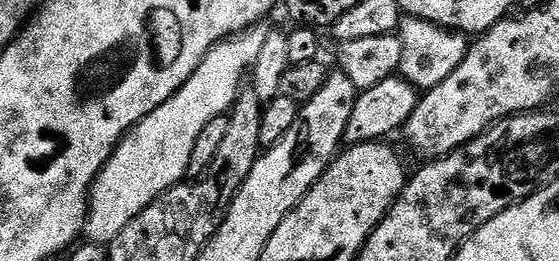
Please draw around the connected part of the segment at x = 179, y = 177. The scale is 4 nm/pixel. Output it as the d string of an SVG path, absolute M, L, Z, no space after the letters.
M255 33L225 39L211 48L181 90L123 136L111 160L91 185L85 228L90 242L110 245L133 217L140 215L154 199L160 199L170 187L188 178L187 166L197 136L209 121L231 111L244 86L243 78L248 78L249 68L261 49L262 38L251 34Z

